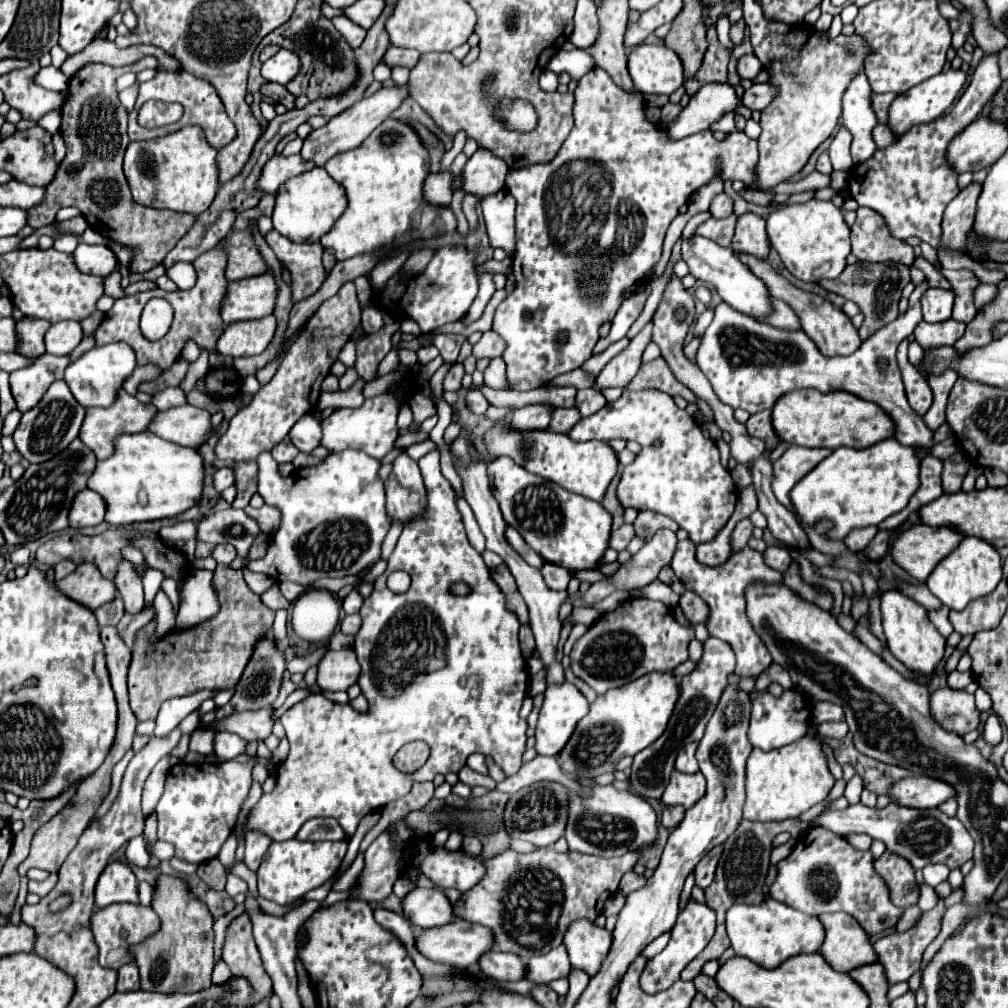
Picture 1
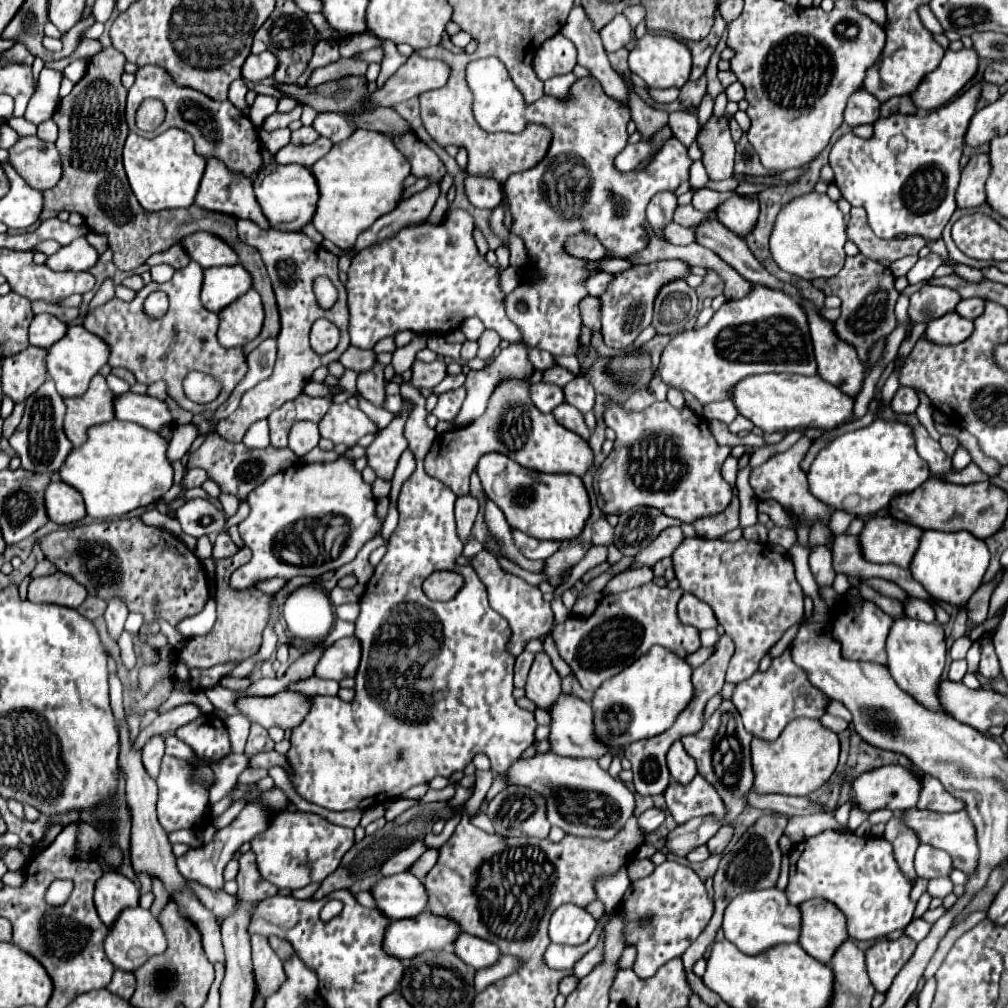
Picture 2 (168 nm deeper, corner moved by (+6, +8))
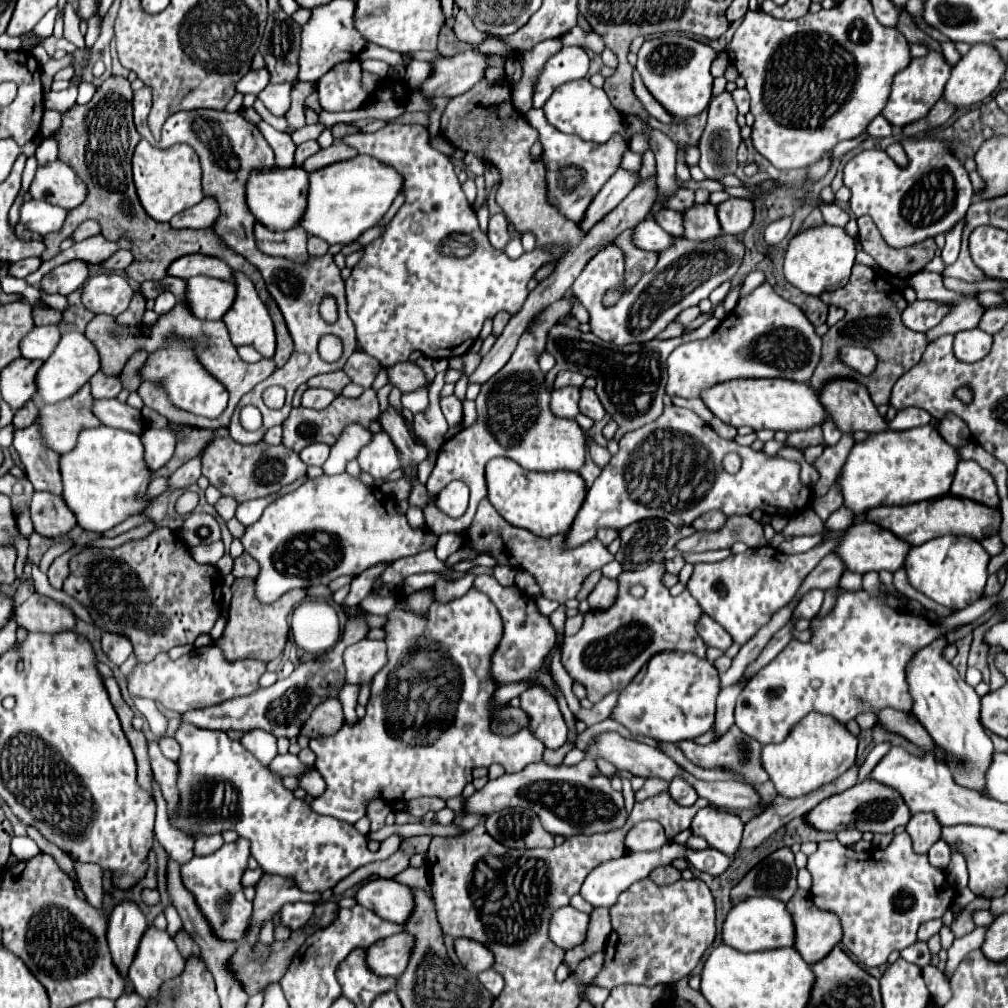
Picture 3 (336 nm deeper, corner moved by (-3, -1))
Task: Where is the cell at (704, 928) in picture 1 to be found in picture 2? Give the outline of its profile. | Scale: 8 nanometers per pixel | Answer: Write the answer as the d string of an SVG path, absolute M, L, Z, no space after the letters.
M664 862L656 866L650 876L632 882L622 898L622 908L628 912L632 922L638 918L652 918L644 928L636 928L636 924L632 924L626 936L628 942L638 948L632 970L640 978L652 978L652 974L656 974L656 970L668 960L682 956L686 948L702 934L714 910L702 880L692 872L690 866L678 862Z

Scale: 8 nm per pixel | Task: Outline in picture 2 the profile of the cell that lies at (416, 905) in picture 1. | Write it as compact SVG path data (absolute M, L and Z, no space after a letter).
M410 872L382 878L372 888L372 894L376 898L378 910L384 912L390 920L416 918L416 914L424 912L428 902L424 882Z

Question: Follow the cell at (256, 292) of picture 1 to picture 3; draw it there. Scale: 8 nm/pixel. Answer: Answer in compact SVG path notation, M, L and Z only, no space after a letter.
M213 277L187 279L183 295L191 311L199 319L221 319L235 299L235 285L231 281L217 281Z

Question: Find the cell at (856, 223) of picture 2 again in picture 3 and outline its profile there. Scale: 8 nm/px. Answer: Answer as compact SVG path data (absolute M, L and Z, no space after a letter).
M867 215L859 217L857 225L859 225L863 251L869 253L875 259L875 263L891 277L907 279L915 273L923 271L923 267L935 257L937 245L933 239L925 239L925 243L921 243L921 245L895 249L895 247L889 247L885 243L885 239L881 239L877 225Z

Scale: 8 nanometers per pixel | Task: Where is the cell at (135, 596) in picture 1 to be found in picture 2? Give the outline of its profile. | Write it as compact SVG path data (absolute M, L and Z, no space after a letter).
M112 598L112 602L108 602L106 614L104 614L106 624L108 624L108 632L110 632L112 638L118 640L118 636L122 634L126 616L128 616L128 606L124 606L124 600L122 598Z

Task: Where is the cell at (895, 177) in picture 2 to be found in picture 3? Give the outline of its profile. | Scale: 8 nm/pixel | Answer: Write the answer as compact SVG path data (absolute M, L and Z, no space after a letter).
M903 139L900 143L909 155L909 163L905 167L899 167L885 151L862 151L845 165L845 175L843 175L843 181L851 191L851 201L849 201L851 211L857 217L869 215L875 221L875 225L881 231L887 245L891 245L891 247L909 247L923 239L935 237L937 233L949 231L959 219L965 217L965 213L971 205L971 199L973 199L973 187L969 181L969 173L947 151L947 145L943 141Z

